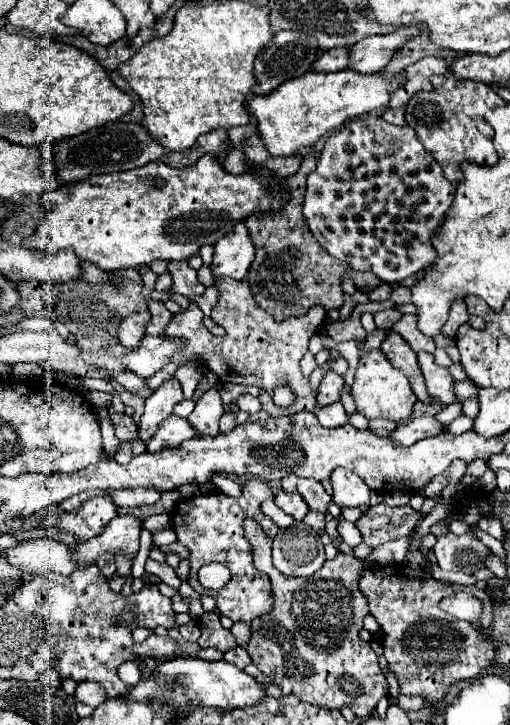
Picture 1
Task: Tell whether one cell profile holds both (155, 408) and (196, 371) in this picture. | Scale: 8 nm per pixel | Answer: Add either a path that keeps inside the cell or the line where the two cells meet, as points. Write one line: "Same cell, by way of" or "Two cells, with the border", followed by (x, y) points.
Two cells, with the border (174, 378), (176, 378), (176, 380), (178, 380), (178, 382), (180, 382), (180, 384), (182, 385), (182, 390), (185, 399)

